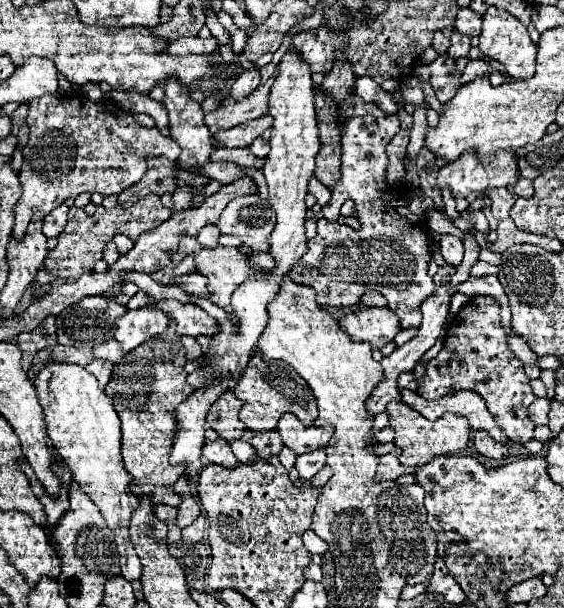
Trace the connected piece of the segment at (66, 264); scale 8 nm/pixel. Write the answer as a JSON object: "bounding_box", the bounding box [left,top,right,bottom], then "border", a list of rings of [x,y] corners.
{"bounding_box":[45,194,171,278],"border":[[[149,194],[149,196],[141,198],[131,208],[115,206],[115,208],[107,210],[103,206],[97,206],[93,216],[87,216],[83,208],[73,206],[69,212],[67,226],[57,236],[57,248],[51,250],[45,260],[45,268],[47,268],[47,272],[51,272],[57,278],[79,278],[81,274],[87,274],[93,270],[93,264],[97,260],[101,260],[101,256],[103,256],[103,246],[107,242],[111,242],[115,234],[125,234],[131,240],[137,240],[141,232],[149,232],[149,230],[157,228],[169,216],[171,216],[171,212],[161,204],[157,194]]]}

